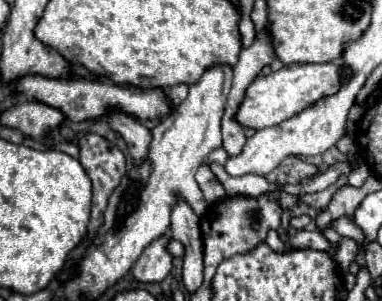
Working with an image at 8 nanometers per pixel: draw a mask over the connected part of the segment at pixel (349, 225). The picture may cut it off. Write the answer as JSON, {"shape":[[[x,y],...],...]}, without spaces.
{"shape":[[[344,216],[344,218],[340,218],[340,220],[336,220],[334,224],[332,224],[332,228],[340,234],[340,236],[348,238],[354,238],[356,242],[358,242],[358,246],[362,246],[364,244],[364,238],[362,238],[362,232],[358,230],[358,226],[354,226],[354,222],[350,222],[348,220],[348,216]]]}

